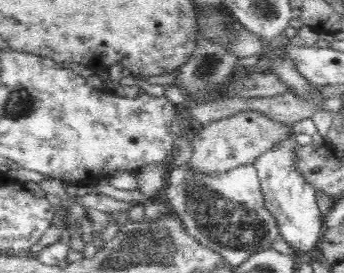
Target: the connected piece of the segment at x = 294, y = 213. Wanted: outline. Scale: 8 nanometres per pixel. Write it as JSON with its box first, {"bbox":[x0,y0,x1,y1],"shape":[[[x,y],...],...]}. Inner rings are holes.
{"bbox":[253,135,325,256],"shape":[[[291,135],[277,142],[269,151],[262,153],[253,163],[260,178],[265,208],[275,216],[281,237],[295,250],[296,256],[303,253],[305,255],[315,247],[317,249],[321,231],[325,228],[321,211],[315,202],[316,190],[304,180],[303,174],[295,166],[297,159],[295,149],[298,146]]]}

